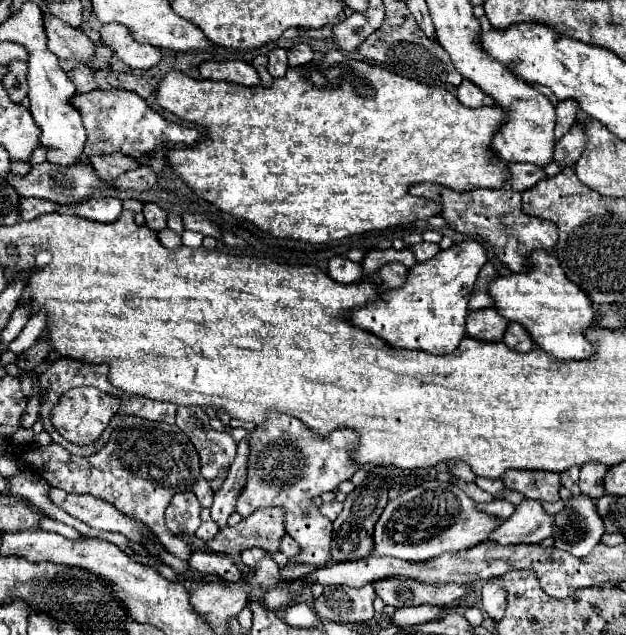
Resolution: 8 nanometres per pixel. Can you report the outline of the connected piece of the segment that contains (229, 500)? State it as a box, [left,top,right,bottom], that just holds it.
[211,419,255,529]

